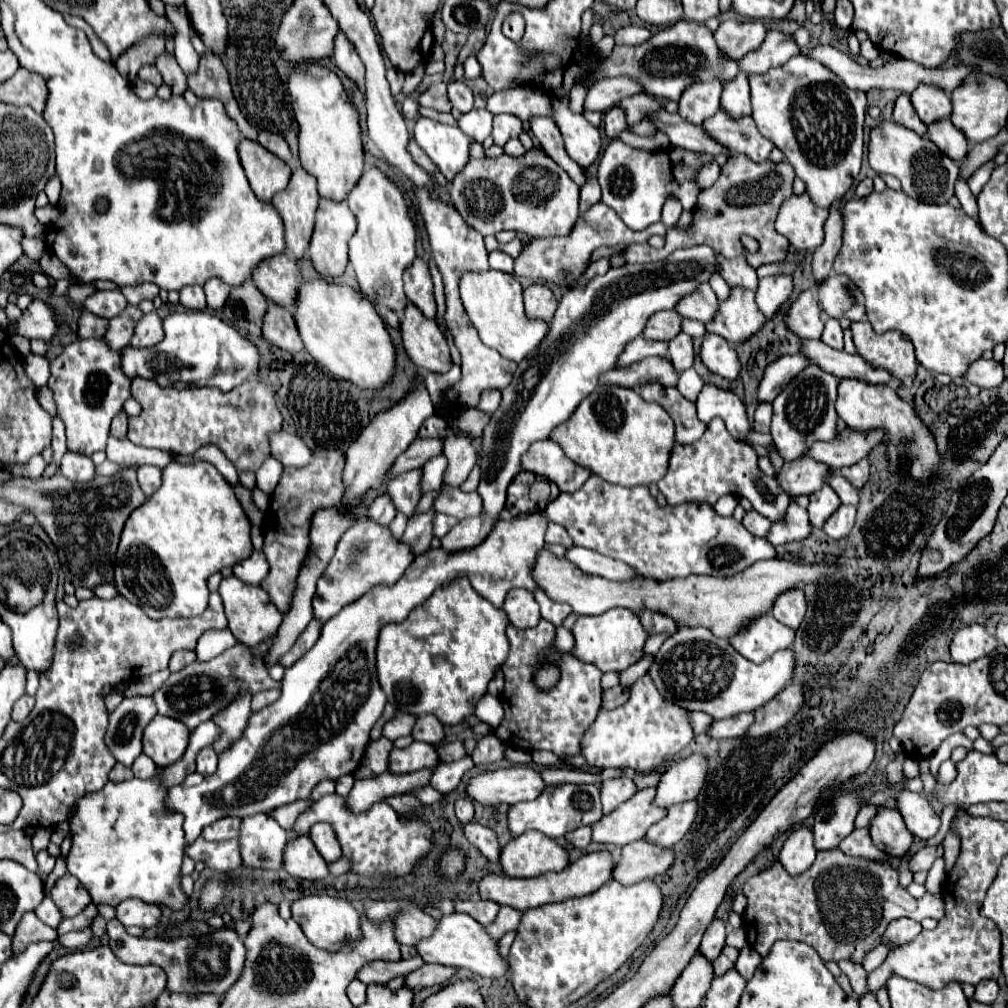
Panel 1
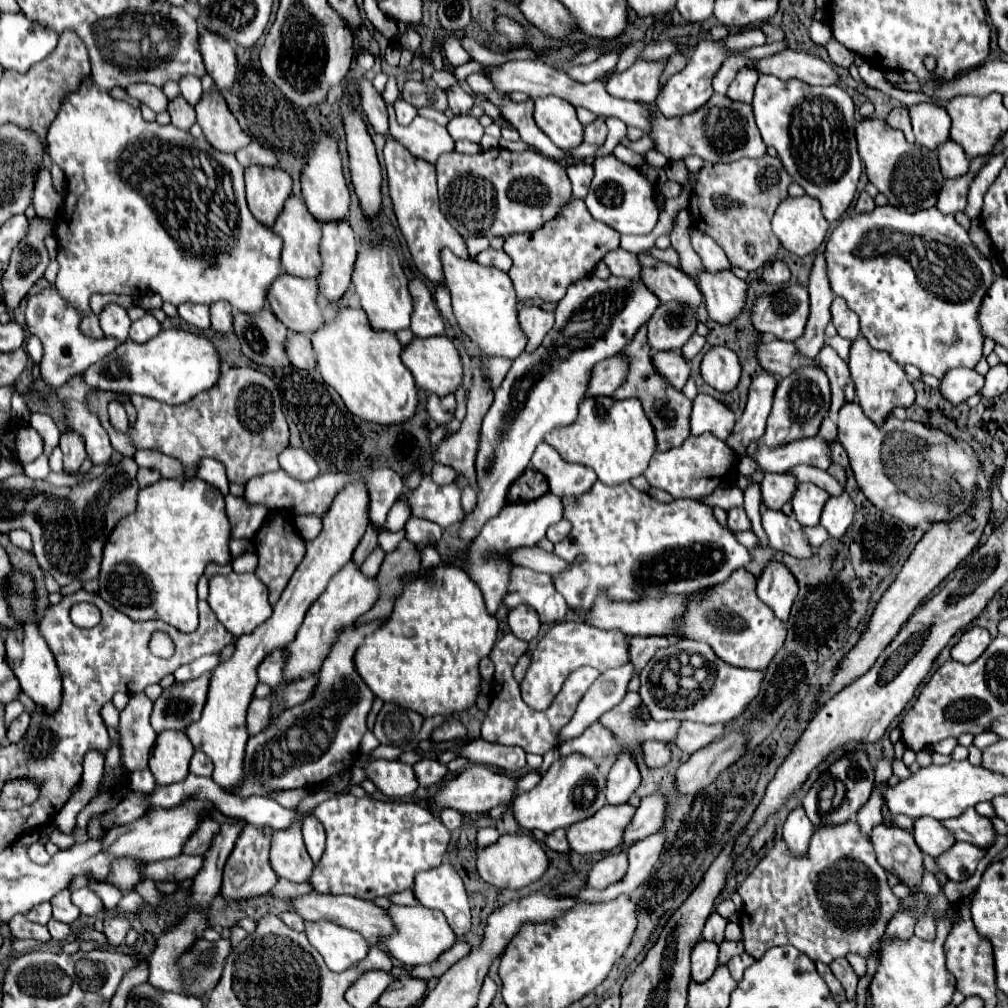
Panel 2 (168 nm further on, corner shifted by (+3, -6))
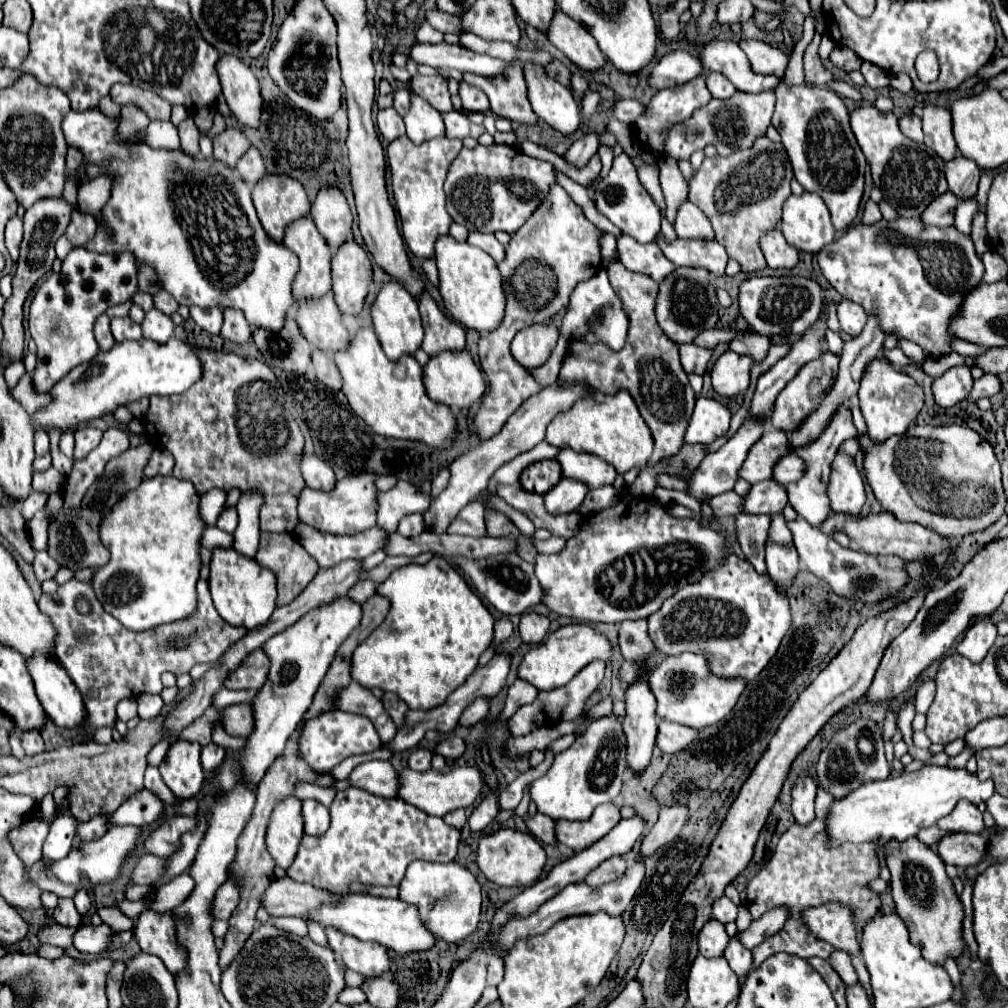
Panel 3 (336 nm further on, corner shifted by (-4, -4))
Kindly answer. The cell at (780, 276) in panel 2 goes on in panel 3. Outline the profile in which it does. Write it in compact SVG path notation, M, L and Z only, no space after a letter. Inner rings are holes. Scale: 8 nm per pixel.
M779 229L765 231L759 239L759 247L767 259L767 265L773 269L791 269L797 265L799 251L785 241Z

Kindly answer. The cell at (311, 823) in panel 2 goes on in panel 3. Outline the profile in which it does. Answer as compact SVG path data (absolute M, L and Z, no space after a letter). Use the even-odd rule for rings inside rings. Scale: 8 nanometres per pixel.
M305 799L303 801L303 819L307 835L323 835L329 827L329 809L319 801Z

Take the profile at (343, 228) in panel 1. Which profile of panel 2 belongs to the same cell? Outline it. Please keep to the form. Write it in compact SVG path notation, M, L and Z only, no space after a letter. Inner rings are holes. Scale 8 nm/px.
M348 219L330 221L322 225L322 241L320 241L322 269L318 275L318 285L320 293L328 301L336 301L344 295L352 277L356 253L358 245Z

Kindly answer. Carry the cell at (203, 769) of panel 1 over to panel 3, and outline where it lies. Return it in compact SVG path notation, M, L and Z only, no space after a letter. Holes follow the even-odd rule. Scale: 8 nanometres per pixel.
M209 743L203 747L201 751L201 765L205 771L211 771L211 769L217 769L225 759L225 747L219 747L215 743Z

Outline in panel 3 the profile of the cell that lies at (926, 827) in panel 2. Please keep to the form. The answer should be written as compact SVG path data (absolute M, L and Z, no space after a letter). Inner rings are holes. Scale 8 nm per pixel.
M953 833L937 843L937 851L945 863L971 867L985 859L989 837L981 833Z

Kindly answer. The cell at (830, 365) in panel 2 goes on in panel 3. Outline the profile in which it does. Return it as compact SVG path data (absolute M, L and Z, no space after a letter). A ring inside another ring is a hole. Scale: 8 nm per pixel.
M841 407L837 411L837 415L831 419L827 431L811 445L803 447L803 449L797 449L795 455L801 457L805 461L805 473L799 481L793 481L787 485L787 493L789 493L789 505L803 517L807 519L811 525L815 527L821 527L821 523L827 519L827 515L831 513L831 507L827 503L827 479L829 479L829 473L831 473L831 463L835 459L835 453L839 449L839 445L845 441L845 439L851 439L855 437L857 431L853 427L853 421L851 421L851 413Z

